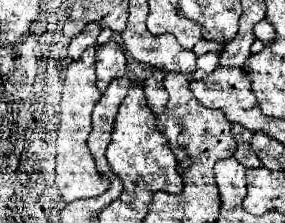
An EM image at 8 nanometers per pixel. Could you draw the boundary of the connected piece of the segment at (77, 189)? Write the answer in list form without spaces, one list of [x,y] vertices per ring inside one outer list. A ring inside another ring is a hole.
[[[90,46],[84,50],[80,60],[68,64],[66,76],[62,76],[62,106],[58,106],[58,152],[54,152],[54,160],[58,160],[58,164],[54,164],[54,198],[60,202],[60,206],[78,198],[94,198],[110,186],[110,180],[96,172],[94,158],[86,146],[86,138],[90,134],[90,112],[100,98],[101,92],[96,87],[95,47]]]

